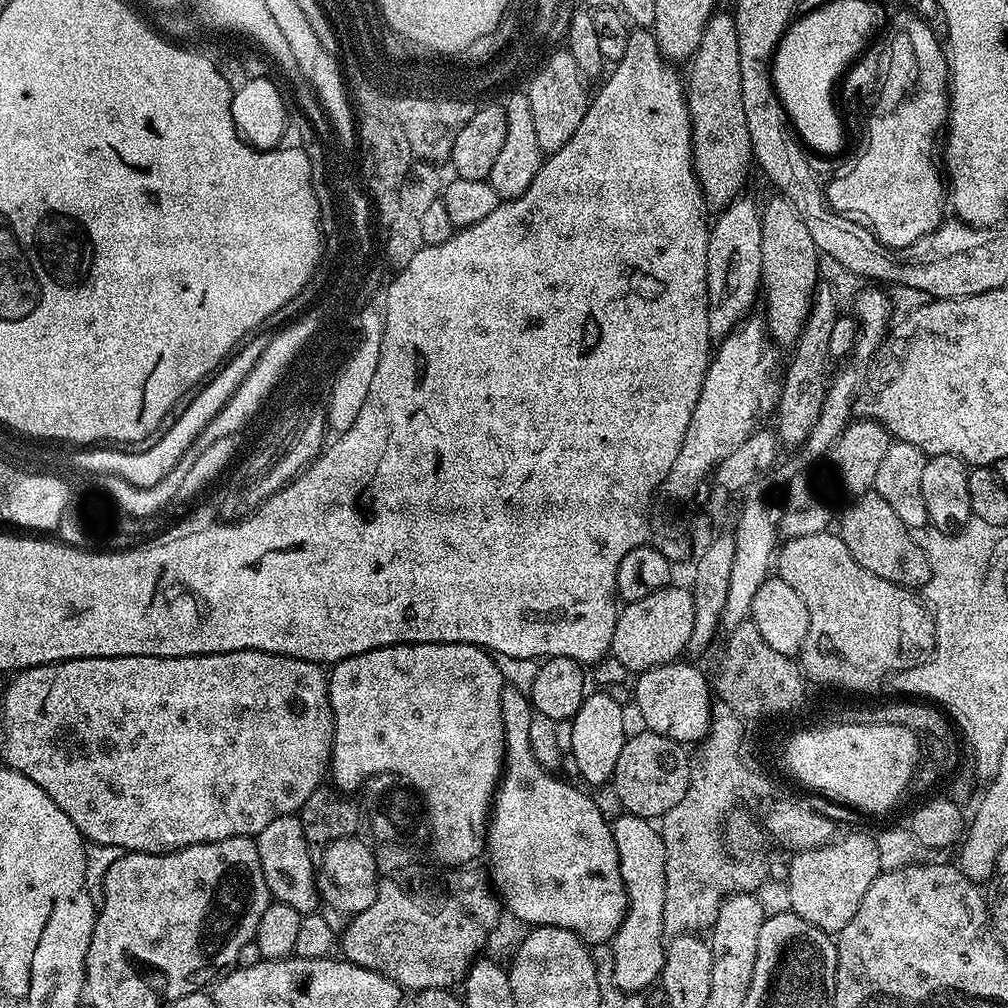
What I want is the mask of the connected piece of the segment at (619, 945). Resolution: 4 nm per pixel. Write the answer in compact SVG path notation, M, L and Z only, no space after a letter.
M620 814L611 821L614 846L618 850L618 860L622 870L622 880L628 895L628 909L622 920L622 926L610 941L612 949L612 981L620 987L621 993L640 994L653 983L659 981L660 971L664 969L666 951L666 933L662 922L662 910L666 902L666 846L660 837L657 825L640 816Z

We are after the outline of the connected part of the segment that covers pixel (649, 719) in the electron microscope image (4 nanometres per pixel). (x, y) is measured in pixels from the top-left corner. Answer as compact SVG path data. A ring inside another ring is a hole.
M684 663L663 664L639 673L635 677L636 708L644 719L643 727L647 731L657 732L682 745L692 746L695 740L703 741L708 734L714 715L714 692L710 687L710 680L708 682L694 665Z

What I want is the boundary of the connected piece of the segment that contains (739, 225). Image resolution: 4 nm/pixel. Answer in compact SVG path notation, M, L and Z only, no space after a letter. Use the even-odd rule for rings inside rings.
M737 198L728 205L727 208L723 209L719 213L720 216L717 220L713 219L710 224L710 231L708 234L708 321L710 322L710 334L712 335L713 341L719 342L724 337L731 334L732 331L743 324L748 319L750 313L753 311L752 308L755 304L758 304L758 293L762 288L762 226L760 225L760 214L761 209L756 208L756 204L752 200L744 200L745 198Z

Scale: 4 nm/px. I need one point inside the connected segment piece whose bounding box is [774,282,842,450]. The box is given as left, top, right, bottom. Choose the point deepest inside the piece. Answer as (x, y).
(805, 382)

